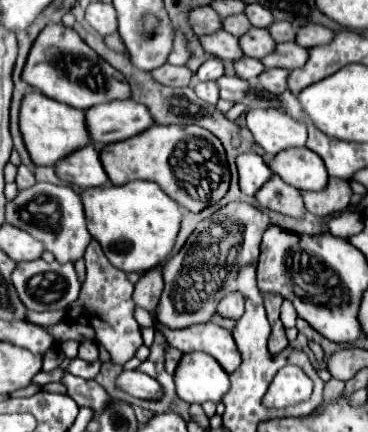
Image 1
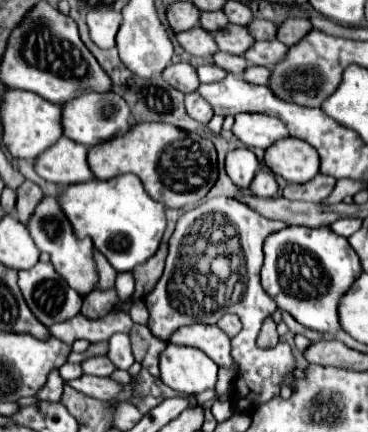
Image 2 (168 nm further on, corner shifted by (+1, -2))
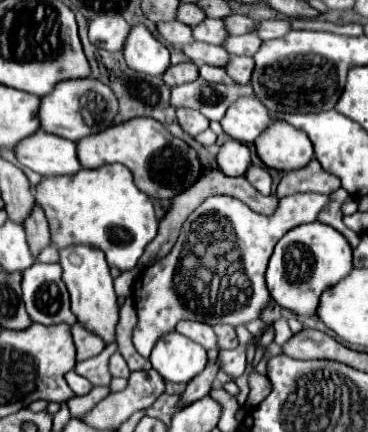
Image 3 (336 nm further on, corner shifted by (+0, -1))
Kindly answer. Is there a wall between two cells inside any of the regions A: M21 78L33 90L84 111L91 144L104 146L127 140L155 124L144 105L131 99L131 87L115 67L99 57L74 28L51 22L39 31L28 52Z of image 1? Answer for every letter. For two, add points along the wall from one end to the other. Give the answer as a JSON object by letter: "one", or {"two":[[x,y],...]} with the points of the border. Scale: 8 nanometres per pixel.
{"A":{"two":[[130,98],[93,104],[84,111]]}}

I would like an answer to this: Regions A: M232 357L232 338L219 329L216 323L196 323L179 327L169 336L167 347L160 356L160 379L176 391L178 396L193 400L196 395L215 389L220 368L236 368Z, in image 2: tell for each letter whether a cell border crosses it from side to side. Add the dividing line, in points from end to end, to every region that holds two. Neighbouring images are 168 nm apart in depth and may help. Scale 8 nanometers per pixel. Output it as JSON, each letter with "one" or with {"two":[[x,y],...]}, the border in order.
{"A":{"two":[[168,343],[199,348],[219,368]]}}

